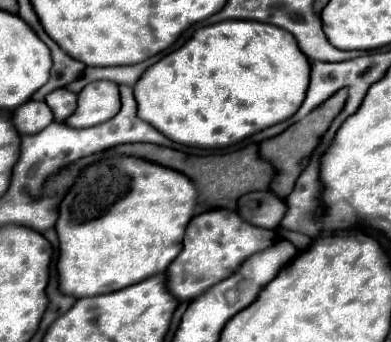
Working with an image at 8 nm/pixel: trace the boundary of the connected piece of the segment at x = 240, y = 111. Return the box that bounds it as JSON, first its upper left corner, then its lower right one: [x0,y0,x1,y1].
[133,19,311,149]

